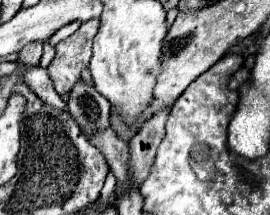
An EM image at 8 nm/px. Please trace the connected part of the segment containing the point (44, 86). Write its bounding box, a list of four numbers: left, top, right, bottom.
[28,66,66,110]

